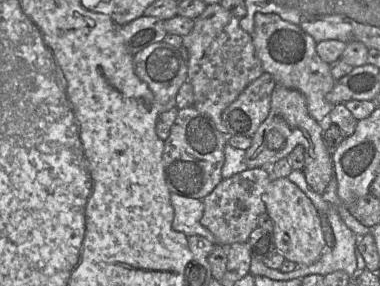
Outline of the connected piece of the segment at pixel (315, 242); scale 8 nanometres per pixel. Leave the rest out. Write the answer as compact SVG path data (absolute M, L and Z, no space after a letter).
M278 178L270 181L262 195L262 200L266 212L273 221L276 249L286 260L295 262L297 266L309 266L317 262L325 250L321 218L303 191L289 178Z

